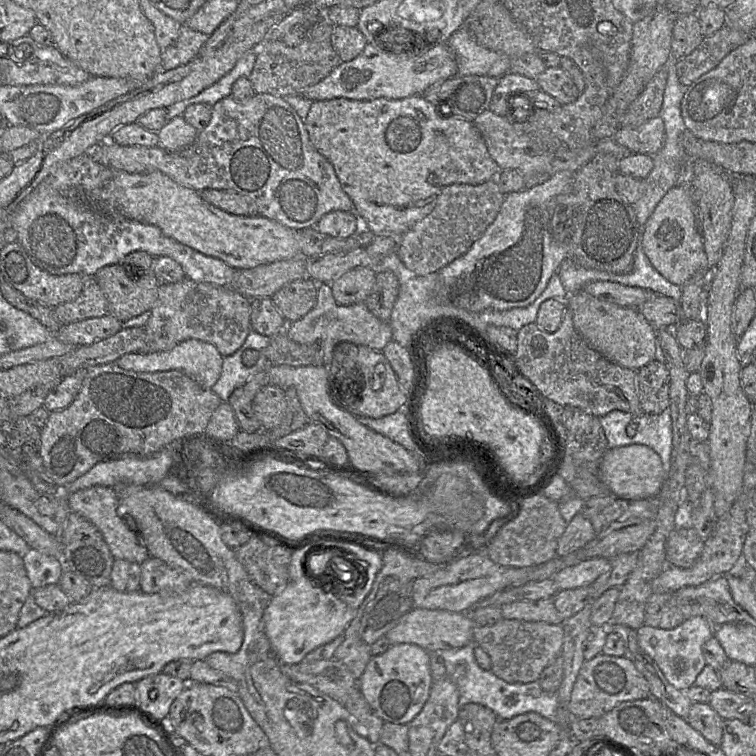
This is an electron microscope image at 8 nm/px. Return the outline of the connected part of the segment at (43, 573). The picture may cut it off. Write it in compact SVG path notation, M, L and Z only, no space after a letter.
M30 548L23 556L27 576L33 589L58 584L65 571L61 558L55 558Z

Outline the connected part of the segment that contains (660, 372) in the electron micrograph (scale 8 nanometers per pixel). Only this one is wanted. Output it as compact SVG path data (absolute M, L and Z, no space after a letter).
M651 360L636 370L636 391L644 414L660 414L670 406L670 373L664 362Z

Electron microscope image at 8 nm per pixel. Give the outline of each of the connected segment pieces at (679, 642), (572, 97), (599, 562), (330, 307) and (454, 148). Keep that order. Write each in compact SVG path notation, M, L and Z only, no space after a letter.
M695 616L685 619L671 630L642 625L636 630L636 635L641 649L652 658L667 681L676 689L686 692L706 665L702 648L714 636L714 627L705 618Z
M548 67L535 78L539 89L549 94L561 105L575 102L581 93L573 79L560 67Z
M595 557L566 567L555 573L551 579L558 590L590 586L600 575L610 569L609 559Z
M318 283L317 300L315 306L299 320L289 323L284 332L292 341L299 344L320 345L323 351L323 364L331 364L335 353L336 362L340 360L340 350L335 352L337 344L349 342L357 346L365 346L372 350L382 351L392 340L392 331L388 322L375 317L364 302L350 305L339 305L332 294L330 283Z
M414 95L404 99L378 98L369 101L349 100L345 98L314 101L303 122L311 144L332 164L341 188L351 199L354 212L362 218L364 228L375 235L401 237L417 222L432 212L445 187L454 184L479 185L490 180L495 180L500 172L497 164L489 155L485 142L473 122L447 115L442 109L439 111L433 104L426 101L422 95Z

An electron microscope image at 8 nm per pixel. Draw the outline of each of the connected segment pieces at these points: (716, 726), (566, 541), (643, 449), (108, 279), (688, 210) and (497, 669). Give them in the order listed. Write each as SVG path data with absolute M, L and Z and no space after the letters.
M692 703L686 721L707 741L720 747L724 720L708 703Z
M577 513L558 540L556 556L565 556L582 548L596 536L591 522Z
M642 444L609 448L599 464L599 478L609 493L626 501L655 498L666 477L659 455Z
M122 263L112 264L99 269L93 279L107 299L109 313L121 322L151 310L158 297L160 283L151 271L133 278Z
M681 182L670 188L657 204L642 229L641 239L643 250L653 267L668 281L679 286L683 286L695 273L708 269L690 186Z
M503 619L496 624L476 627L473 642L491 659L491 671L507 683L530 683L539 679L542 671L561 654L562 625Z

